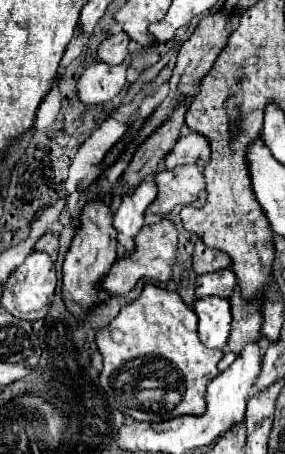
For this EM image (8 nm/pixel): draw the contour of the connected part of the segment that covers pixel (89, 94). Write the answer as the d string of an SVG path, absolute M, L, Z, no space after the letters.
M99 61L87 67L77 83L79 99L87 105L111 101L125 87L127 69L129 69L127 61L123 61L121 65L113 65L113 67Z

